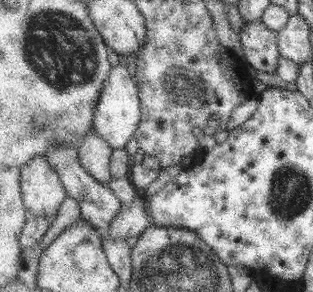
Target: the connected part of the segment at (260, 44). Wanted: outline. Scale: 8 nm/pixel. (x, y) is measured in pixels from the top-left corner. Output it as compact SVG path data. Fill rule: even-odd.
M262 20L246 22L238 33L243 46L244 61L257 71L277 73L282 54L278 31L271 30Z

